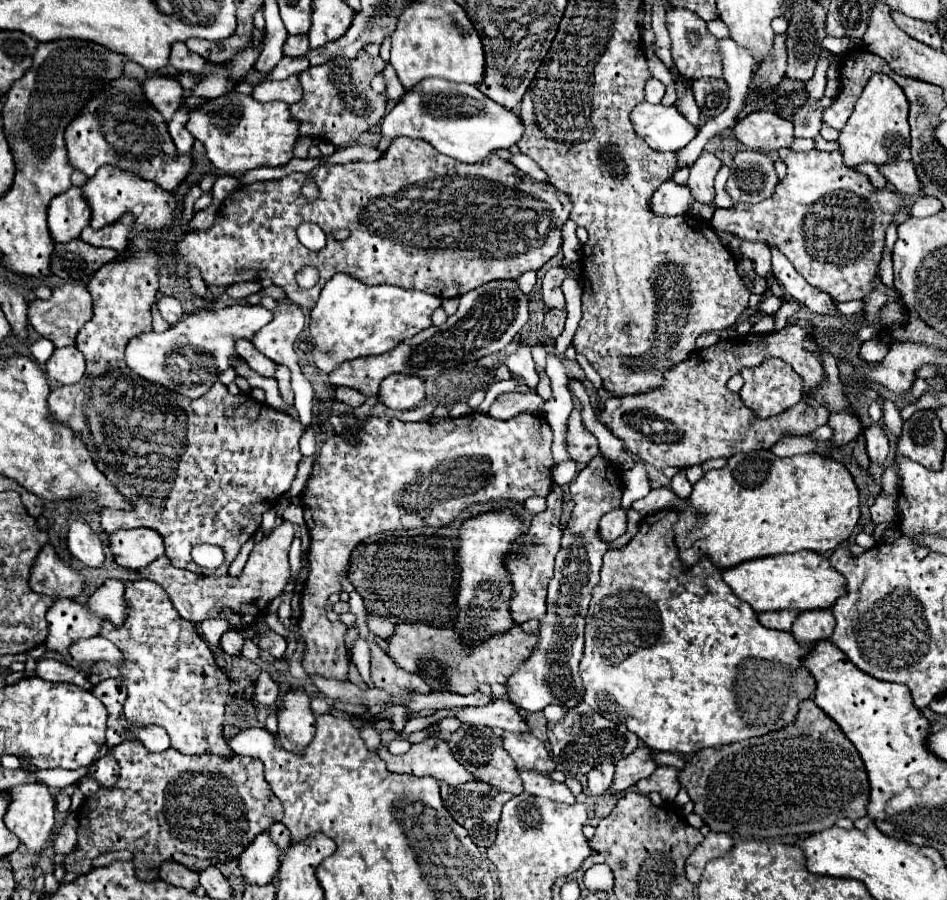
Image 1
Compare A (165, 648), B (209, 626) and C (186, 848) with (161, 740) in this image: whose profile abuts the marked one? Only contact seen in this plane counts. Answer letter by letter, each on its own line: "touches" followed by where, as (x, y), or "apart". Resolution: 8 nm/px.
A: touches (155, 725)
B: apart
C: touches (147, 747)

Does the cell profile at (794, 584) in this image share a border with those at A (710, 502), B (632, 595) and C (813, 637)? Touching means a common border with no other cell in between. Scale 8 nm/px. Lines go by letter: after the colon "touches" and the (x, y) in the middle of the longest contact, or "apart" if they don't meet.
A: touches (772, 555)
B: touches (737, 595)
C: touches (814, 609)

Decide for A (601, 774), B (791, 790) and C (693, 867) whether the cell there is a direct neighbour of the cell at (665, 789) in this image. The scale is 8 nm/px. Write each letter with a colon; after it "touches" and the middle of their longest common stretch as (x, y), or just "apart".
A: apart
B: touches (678, 779)
C: apart

